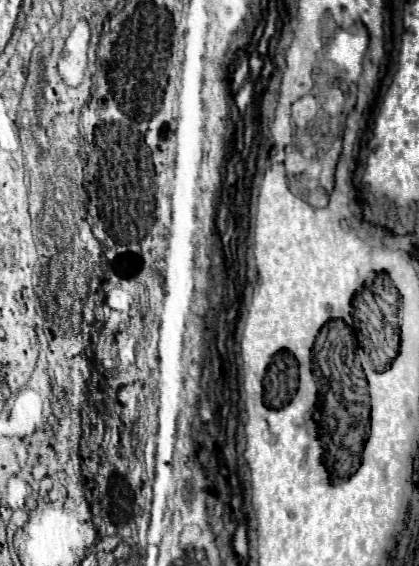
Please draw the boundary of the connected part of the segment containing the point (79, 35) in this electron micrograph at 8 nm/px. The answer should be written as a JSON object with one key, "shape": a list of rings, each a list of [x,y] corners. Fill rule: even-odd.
{"shape":[[[80,19],[76,27],[72,29],[70,37],[66,39],[66,47],[60,55],[58,71],[66,85],[76,87],[80,85],[84,71],[86,71],[86,51],[88,51],[88,41],[90,41],[90,25],[86,19]]]}

